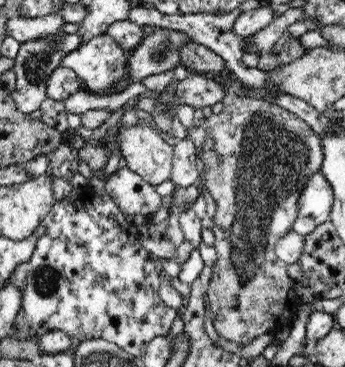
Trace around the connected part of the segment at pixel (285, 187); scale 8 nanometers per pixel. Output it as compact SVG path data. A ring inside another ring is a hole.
M234 74L222 78L218 84L225 89L221 101L223 112L204 120L206 139L200 154L206 187L216 202L212 230L217 259L210 267L212 274L206 296L218 335L232 344L246 346L265 332L278 332L284 326L290 326L297 316L300 296L295 290L296 282L290 279L287 264L276 255L275 244L293 230L302 190L313 174L321 172L324 153L321 138L314 134L308 123L268 98L254 97Z

